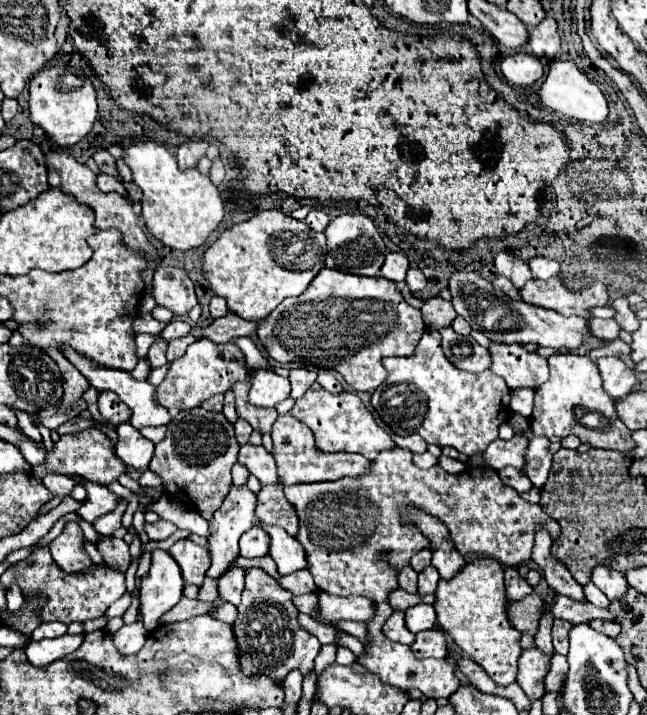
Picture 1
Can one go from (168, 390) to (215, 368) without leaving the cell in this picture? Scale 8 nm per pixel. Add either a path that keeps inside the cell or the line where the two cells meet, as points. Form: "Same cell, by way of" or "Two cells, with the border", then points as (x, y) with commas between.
Same cell, by way of (175, 373)

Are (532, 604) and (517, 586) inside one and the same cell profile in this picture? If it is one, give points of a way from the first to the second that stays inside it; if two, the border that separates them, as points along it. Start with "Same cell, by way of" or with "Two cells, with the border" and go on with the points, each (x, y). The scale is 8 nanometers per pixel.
Two cells, with the border (511, 601), (523, 600), (526, 596), (528, 596), (528, 594), (531, 594), (533, 591)

